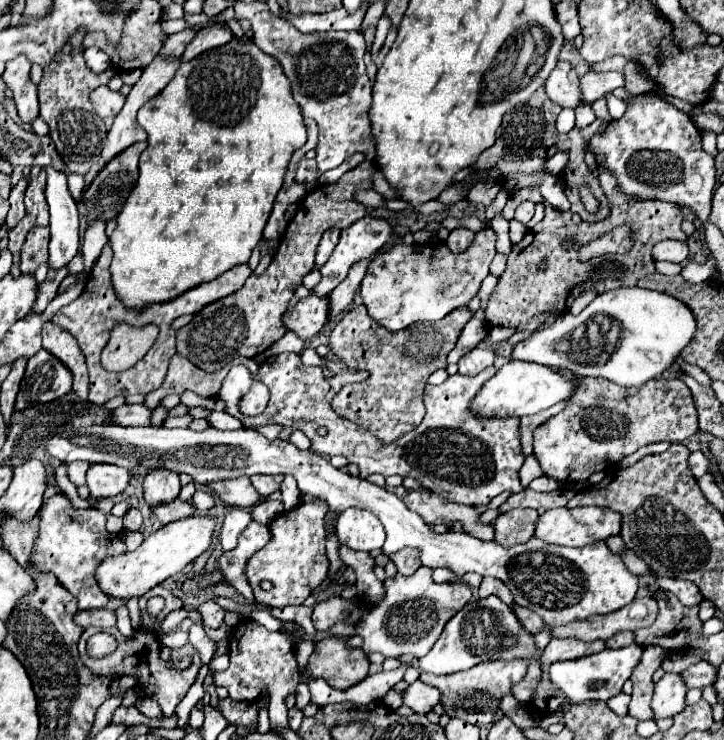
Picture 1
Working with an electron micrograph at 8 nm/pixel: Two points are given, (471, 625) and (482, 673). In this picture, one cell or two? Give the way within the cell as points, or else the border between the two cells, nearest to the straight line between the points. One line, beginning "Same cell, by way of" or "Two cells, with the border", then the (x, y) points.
Two cells, with the border (442, 675), (470, 670), (473, 666), (483, 662), (520, 659)

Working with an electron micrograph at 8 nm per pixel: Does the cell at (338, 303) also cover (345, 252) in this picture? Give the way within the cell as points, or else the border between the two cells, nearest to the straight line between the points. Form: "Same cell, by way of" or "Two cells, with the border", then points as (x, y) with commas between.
Two cells, with the border (329, 294), (335, 289), (335, 286), (338, 286), (347, 277), (353, 264), (375, 255)

